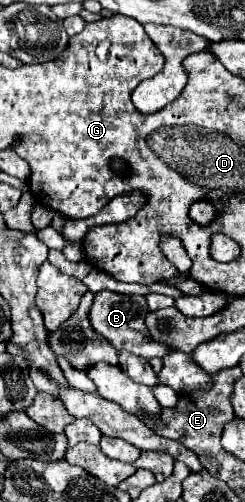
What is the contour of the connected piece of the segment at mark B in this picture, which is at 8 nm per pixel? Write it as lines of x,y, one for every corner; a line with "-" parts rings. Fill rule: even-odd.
100,291
94,295
94,303
90,307
90,323
116,351
130,351
138,357
152,359
152,357
164,357
172,351
168,345
154,345
154,341
148,335
148,327
144,323
148,315
148,305
144,295
120,295
114,291

